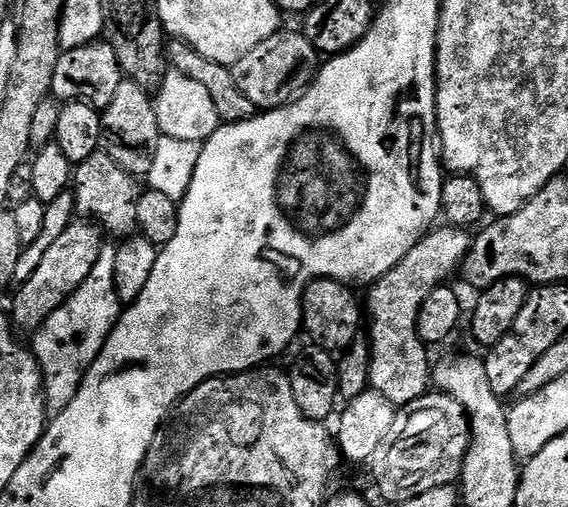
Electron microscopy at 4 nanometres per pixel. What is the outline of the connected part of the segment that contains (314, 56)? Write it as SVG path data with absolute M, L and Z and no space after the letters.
M279 31L271 39L263 39L259 47L247 51L239 63L232 65L235 87L257 105L258 110L282 109L309 88L319 68L317 48L306 39L304 32Z

